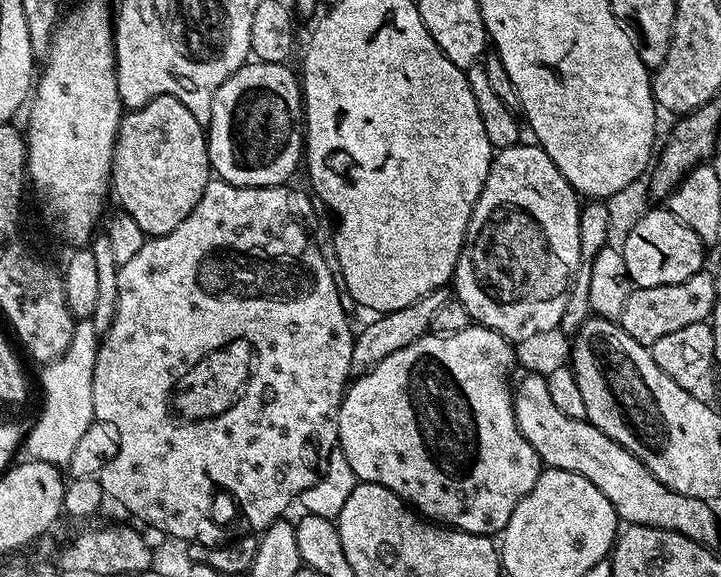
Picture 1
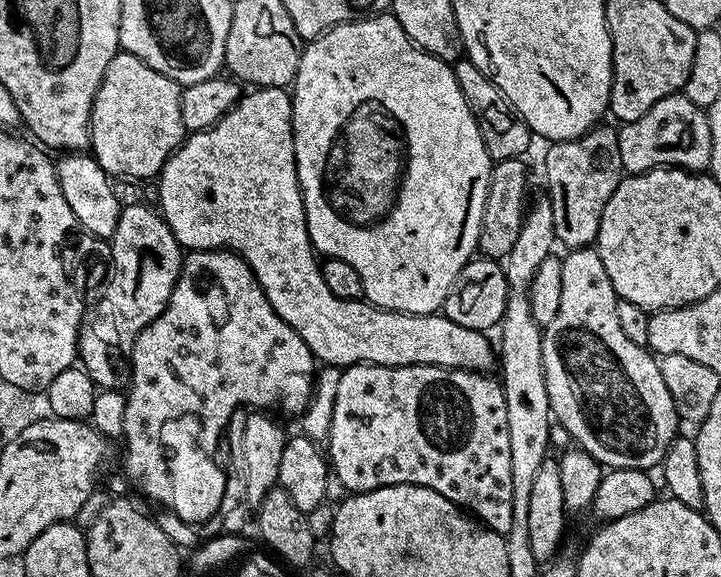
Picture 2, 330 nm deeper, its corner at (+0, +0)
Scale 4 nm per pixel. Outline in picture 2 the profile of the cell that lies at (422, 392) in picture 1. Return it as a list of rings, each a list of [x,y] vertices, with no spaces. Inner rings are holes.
[[[353,364],[340,374],[326,455],[335,479],[340,480],[349,493],[369,492],[391,484],[422,486],[442,494],[442,498],[454,502],[485,528],[507,534],[514,518],[509,427],[504,385],[495,375],[425,364],[401,368]]]

